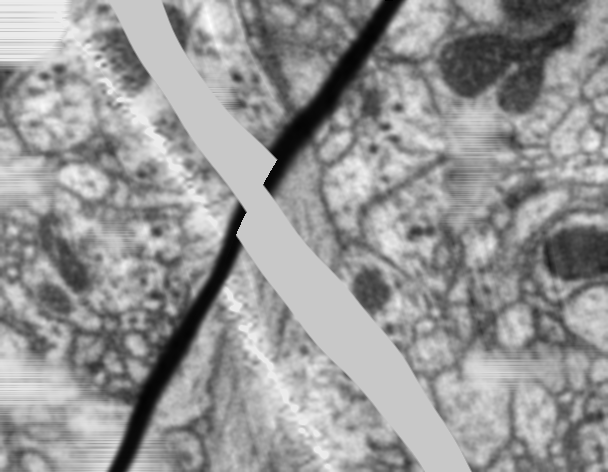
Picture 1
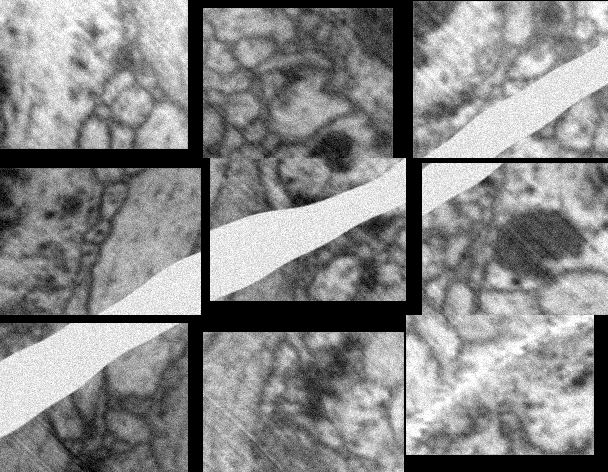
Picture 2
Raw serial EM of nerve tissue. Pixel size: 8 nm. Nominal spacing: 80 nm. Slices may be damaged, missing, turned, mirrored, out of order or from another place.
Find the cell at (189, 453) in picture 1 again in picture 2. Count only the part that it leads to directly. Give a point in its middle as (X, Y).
(124, 425)

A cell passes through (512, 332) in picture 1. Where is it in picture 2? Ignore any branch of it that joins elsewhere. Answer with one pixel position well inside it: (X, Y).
(514, 307)

